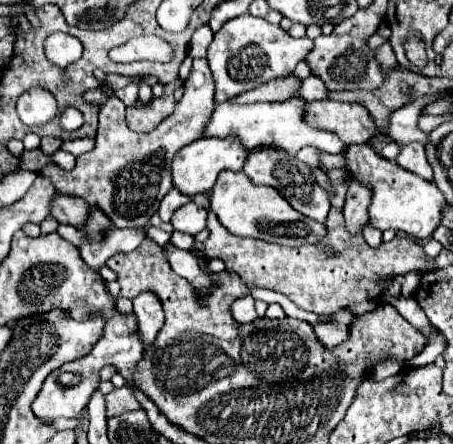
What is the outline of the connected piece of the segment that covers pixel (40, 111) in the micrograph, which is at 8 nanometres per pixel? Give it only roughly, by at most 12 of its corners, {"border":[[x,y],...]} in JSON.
{"border":[[31,87],[17,101],[23,123],[47,123],[57,111],[55,97]]}

